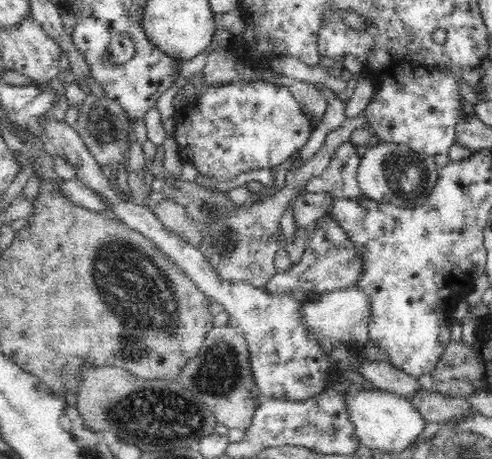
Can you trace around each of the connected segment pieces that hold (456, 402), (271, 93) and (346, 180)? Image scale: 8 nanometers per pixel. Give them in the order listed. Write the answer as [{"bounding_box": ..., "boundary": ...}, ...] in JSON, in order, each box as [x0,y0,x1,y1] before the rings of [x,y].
[{"bounding_box":[406,388,473,422],"boundary":[[[420,388],[412,396],[406,396],[406,399],[414,408],[418,409],[426,422],[448,422],[448,420],[466,416],[473,410],[464,397],[450,397],[433,389]]]},{"bounding_box":[173,80,316,182],"boundary":[[[257,80],[210,87],[196,101],[177,106],[173,118],[177,154],[182,162],[194,165],[198,175],[202,174],[218,182],[233,181],[247,171],[272,169],[286,162],[294,152],[303,149],[316,127],[310,124],[310,117],[302,113],[287,86]]]},{"bounding_box":[305,141,364,198],"boundary":[[[346,141],[338,147],[324,173],[312,178],[305,187],[311,194],[326,194],[336,198],[364,198],[358,187],[357,172],[361,154]]]}]

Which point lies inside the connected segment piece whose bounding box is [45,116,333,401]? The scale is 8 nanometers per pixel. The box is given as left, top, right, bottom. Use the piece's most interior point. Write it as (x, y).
(287, 365)

